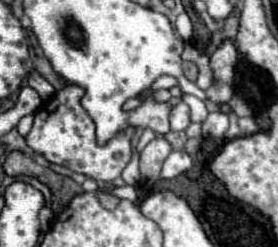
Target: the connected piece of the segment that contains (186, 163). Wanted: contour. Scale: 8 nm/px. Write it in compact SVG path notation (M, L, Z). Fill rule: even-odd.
M172 152L162 166L162 178L166 178L166 180L176 178L176 176L184 174L190 166L192 166L192 158L186 152Z

